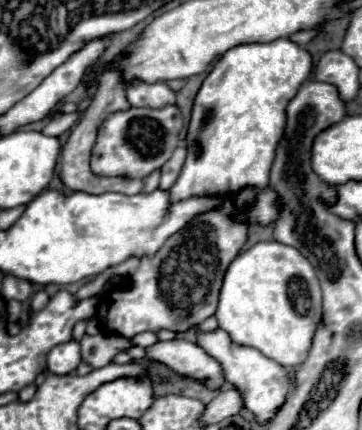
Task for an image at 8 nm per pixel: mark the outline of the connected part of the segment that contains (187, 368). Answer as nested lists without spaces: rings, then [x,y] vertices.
[[[178,338],[172,342],[158,342],[156,346],[146,348],[146,354],[150,360],[172,368],[176,374],[202,382],[208,390],[220,390],[226,382],[220,362],[196,342]]]

